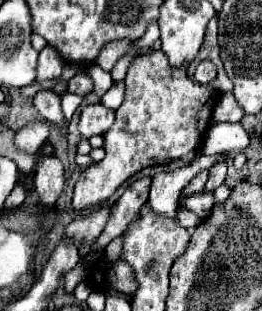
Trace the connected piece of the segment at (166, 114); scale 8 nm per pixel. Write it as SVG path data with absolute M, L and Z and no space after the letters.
M161 50L143 52L133 60L125 76L125 100L117 108L115 124L103 134L103 150L107 154L101 162L81 172L73 190L73 212L105 202L127 178L147 166L165 164L171 158L181 158L201 148L217 92L185 76L185 68L173 70L167 66L167 58Z

